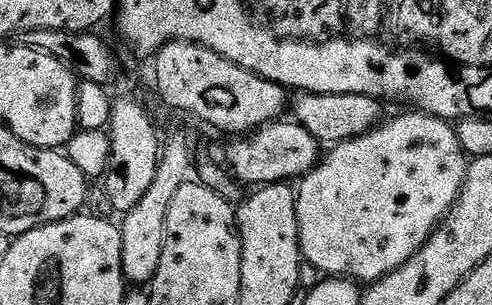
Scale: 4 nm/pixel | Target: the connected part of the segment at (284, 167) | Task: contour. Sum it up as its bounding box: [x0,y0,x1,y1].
[226,121,322,188]

